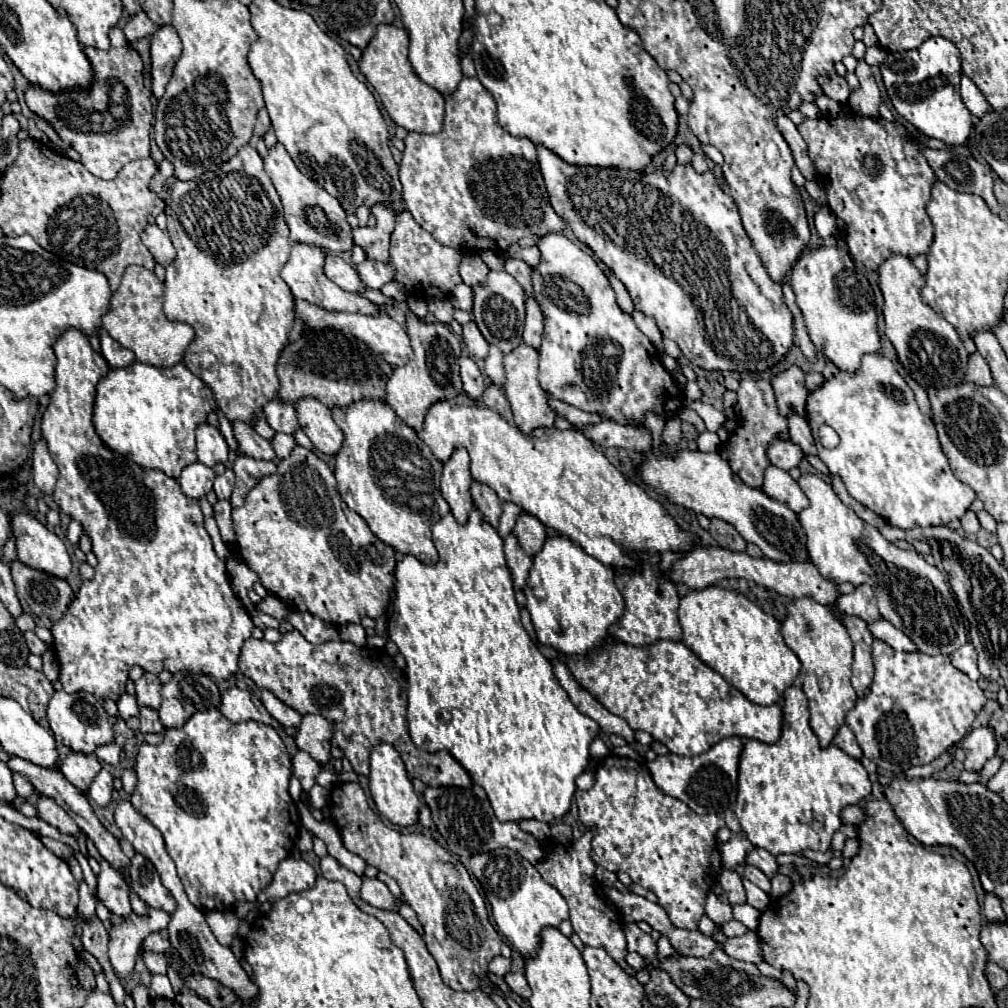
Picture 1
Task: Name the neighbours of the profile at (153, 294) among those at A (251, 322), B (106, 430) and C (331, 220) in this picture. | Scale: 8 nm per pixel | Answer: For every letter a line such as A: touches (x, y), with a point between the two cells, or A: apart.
A: touches (177, 321)
B: touches (157, 366)
C: apart

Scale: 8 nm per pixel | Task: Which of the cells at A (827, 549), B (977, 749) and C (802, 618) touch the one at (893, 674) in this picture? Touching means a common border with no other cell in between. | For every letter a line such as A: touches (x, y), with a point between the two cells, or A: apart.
A: touches (932, 655)
B: touches (964, 736)
C: touches (849, 710)

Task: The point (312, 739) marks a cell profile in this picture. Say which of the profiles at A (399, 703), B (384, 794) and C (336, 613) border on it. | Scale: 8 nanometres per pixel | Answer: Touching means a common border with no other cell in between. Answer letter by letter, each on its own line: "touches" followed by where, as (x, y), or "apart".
A: touches (327, 720)
B: apart
C: apart

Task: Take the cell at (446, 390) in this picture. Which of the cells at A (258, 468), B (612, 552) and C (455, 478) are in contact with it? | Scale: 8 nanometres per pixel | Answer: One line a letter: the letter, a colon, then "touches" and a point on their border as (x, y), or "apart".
A: apart
B: touches (433, 404)
C: apart

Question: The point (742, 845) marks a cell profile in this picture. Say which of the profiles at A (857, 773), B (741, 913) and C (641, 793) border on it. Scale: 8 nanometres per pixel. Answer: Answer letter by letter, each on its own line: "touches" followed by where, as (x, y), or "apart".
A: touches (747, 839)
B: apart
C: touches (721, 860)

